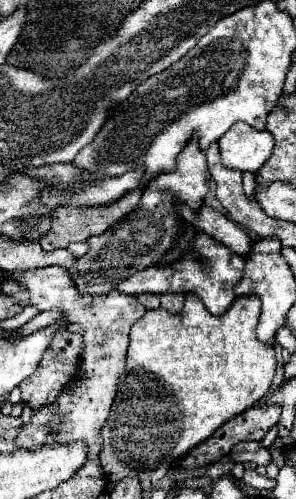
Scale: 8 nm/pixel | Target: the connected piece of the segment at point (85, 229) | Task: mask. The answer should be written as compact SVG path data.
M131 190L125 196L121 196L117 202L113 204L105 204L105 206L61 206L53 210L51 216L51 230L41 236L39 244L43 250L55 250L55 248L67 248L71 242L83 242L93 234L103 234L105 230L109 230L119 218L123 218L125 214L129 214L141 200L143 190Z

